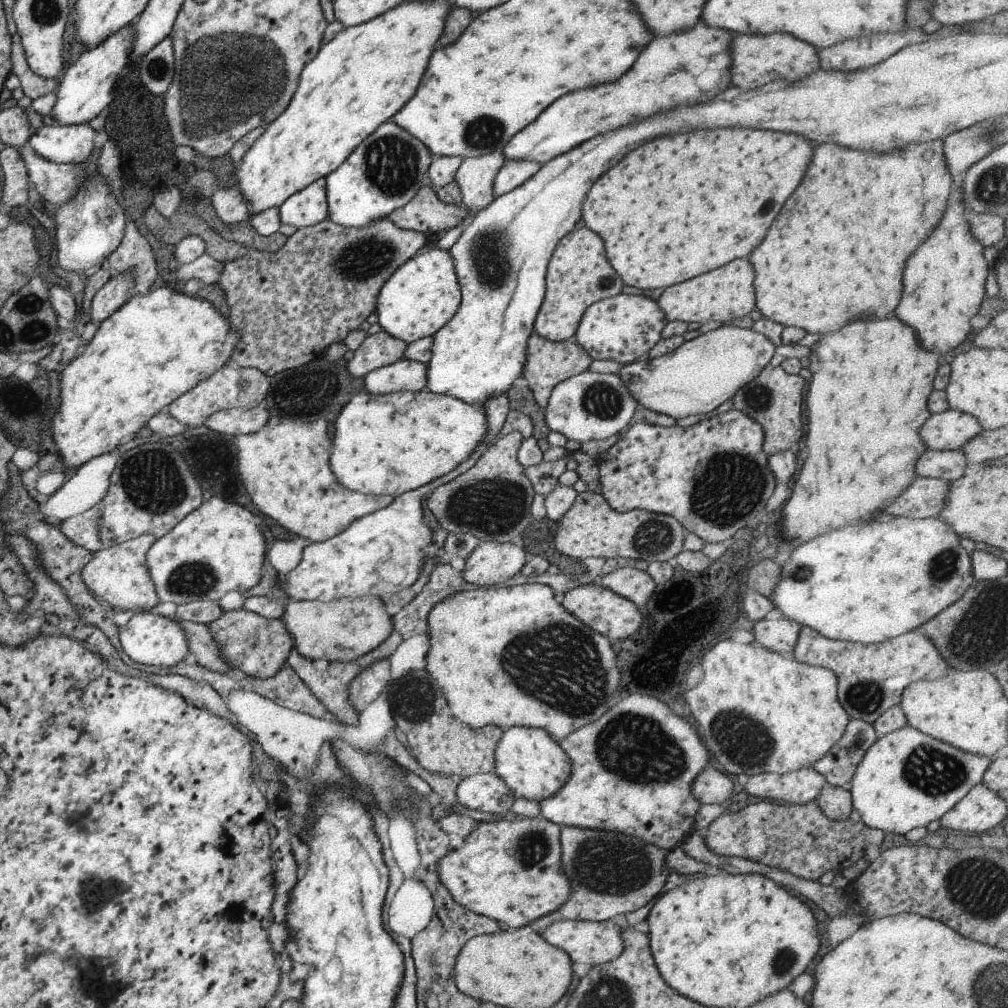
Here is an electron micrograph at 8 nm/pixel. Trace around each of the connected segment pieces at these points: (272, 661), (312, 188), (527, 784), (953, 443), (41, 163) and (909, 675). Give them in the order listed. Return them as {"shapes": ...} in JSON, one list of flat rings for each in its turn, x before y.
{"shapes":[[[244,609,223,612,217,619,209,622,207,628,213,634,213,640,221,652,221,657,225,660,229,673,235,671,250,679,267,679,275,676,277,670,286,665,287,656,293,647,292,638,287,634,281,619,267,619]],[[325,180,310,183,278,207,280,224,308,228,327,219]],[[511,726,502,730,501,738,493,746,493,773,515,797,537,803,551,798,565,784,565,778,569,778,569,758,545,730]],[[948,410,940,414,931,414,919,430,919,438,926,449,951,451,982,432,979,422,969,414]],[[17,149,28,170,28,182,44,200,55,205,69,201,82,186,79,170,69,163,54,163,37,154]],[[803,627,791,655,799,662,832,670,837,677,837,698,842,708,852,719,870,725,892,706,900,704,903,689,908,684,941,677,951,670,937,647,919,628,878,643,854,643,828,639]]]}

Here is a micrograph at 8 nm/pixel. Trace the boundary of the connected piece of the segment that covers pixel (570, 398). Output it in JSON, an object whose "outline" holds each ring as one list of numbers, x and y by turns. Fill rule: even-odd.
{"outline":[[589,371,571,376,553,386,543,408,549,430,578,443,602,440,630,425,638,404,618,374,597,374]]}

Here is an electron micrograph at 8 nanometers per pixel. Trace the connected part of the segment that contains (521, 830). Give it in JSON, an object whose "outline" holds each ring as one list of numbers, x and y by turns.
{"outline":[[509,811,501,815,499,820,486,822,479,821,479,824,477,824,477,826,475,826,475,828,473,828,473,830,471,830,467,836,463,836,461,847,454,848,447,852,447,854,443,854,443,856,440,856,440,858,435,860,434,876,436,877,439,885,445,886,445,890,447,890,449,896,453,898,453,902,457,902,457,905,467,909,468,911,477,915,488,917,496,922,503,922,503,924,509,927,509,929,526,926,527,922,531,922,531,920,537,920,537,918,541,918,541,916,545,916,545,914,549,914,549,912,557,910,557,908,561,906,561,902,565,902,565,900,569,898,569,894,571,894,571,892,569,892,569,888,571,888,571,886,567,884,567,880,563,878,563,872,561,872,559,832,559,826,544,820,541,816,527,818,523,815,515,815]]}

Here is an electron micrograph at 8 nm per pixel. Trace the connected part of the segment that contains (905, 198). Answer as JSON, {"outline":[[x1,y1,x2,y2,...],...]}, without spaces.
{"outline":[[923,142,915,144,903,150,895,150,889,154,875,154,875,152,855,152,847,150,835,144,821,144,815,148,815,156,809,162,809,168,797,186,797,190,785,200,779,216,771,224,765,240,749,254,749,260,753,264,755,276,753,276,753,292,755,294,754,307,761,313,762,317,782,326,797,326,811,334,831,334,837,332,841,326,859,320,859,318,883,318,889,312,895,310,899,298,901,298,901,272,905,268,905,262,909,254,931,234,933,226,939,222,949,192,951,192,956,181,950,177,946,170,946,163,942,152,942,142]]}

